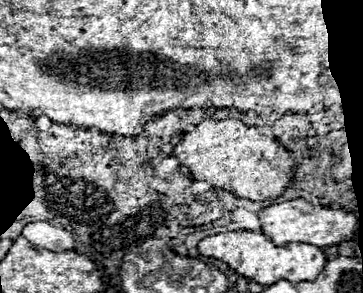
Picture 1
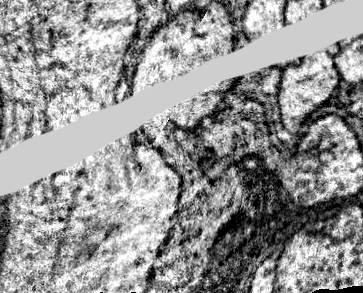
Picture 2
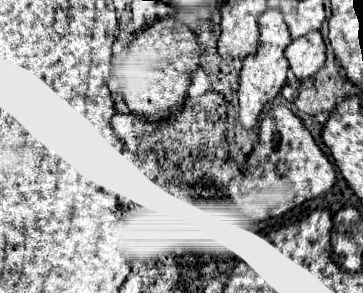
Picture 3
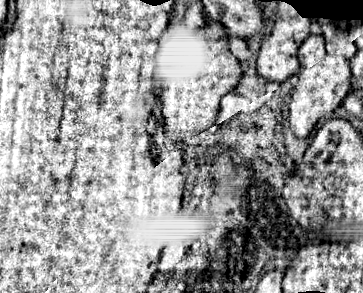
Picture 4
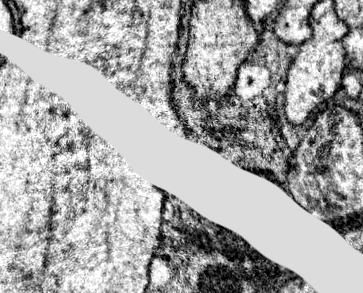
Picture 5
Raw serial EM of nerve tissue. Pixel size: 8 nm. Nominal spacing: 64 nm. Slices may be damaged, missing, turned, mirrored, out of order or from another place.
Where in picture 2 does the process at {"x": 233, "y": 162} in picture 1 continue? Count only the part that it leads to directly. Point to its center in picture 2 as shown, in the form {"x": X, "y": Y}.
{"x": 200, "y": 39}

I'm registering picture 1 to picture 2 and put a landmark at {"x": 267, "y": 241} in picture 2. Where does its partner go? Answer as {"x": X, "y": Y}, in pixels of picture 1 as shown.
{"x": 86, "y": 234}

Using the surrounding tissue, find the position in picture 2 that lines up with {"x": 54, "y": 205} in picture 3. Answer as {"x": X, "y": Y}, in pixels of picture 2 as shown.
{"x": 83, "y": 191}

